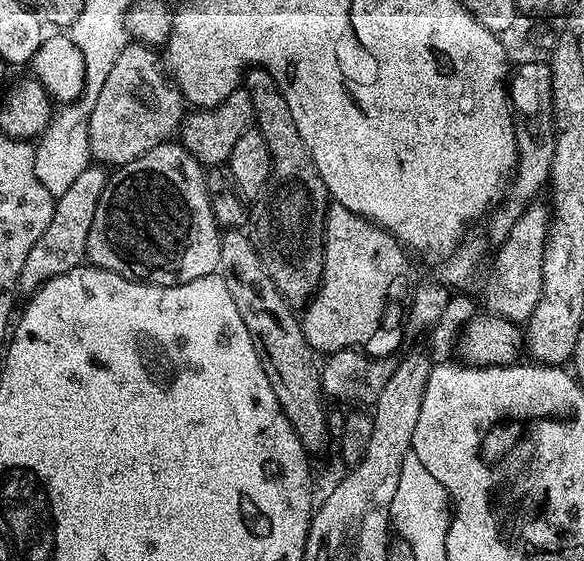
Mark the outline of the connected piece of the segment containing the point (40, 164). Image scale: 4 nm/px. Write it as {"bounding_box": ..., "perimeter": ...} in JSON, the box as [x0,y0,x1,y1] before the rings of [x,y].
{"bounding_box":[36,79,102,198],"perimeter":[[[85,79],[84,93],[79,100],[75,103],[65,103],[55,115],[47,132],[39,139],[36,148],[36,173],[42,186],[50,190],[53,198],[66,194],[66,190],[74,186],[78,174],[82,174],[82,170],[90,167],[93,154],[88,119],[100,94],[102,94],[102,88],[92,88],[92,80]]]}

